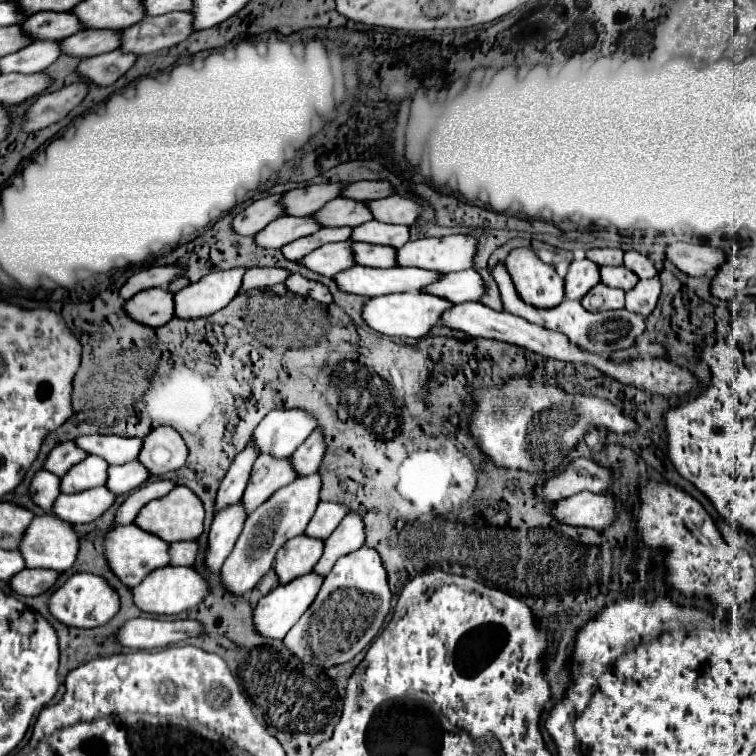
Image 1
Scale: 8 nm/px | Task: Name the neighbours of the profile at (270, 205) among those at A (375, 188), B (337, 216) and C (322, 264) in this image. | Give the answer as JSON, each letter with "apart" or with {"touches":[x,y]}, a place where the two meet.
{"A":"apart","B":"apart","C":"apart"}

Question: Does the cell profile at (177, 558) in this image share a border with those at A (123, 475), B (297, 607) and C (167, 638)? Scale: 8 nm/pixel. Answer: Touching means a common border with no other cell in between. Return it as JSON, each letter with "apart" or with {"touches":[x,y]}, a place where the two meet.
{"A":"apart","B":"apart","C":"apart"}

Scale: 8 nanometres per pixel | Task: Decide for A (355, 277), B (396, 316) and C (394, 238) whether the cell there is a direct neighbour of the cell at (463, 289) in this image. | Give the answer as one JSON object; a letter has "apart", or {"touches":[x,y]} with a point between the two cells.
{"A":{"touches":[430,283]},"B":{"touches":[437,296]},"C":"apart"}

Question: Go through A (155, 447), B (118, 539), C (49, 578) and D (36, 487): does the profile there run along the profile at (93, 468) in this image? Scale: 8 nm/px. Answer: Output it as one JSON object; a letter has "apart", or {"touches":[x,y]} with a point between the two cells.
{"A":"apart","B":"apart","C":"apart","D":{"touches":[58,485]}}

